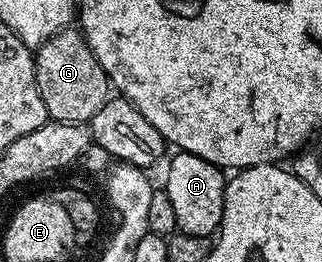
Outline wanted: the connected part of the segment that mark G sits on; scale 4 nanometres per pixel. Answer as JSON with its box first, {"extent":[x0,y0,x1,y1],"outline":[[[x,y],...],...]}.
{"extent":[34,27,112,124],"outline":[[[73,27],[57,32],[48,42],[44,42],[34,52],[34,69],[36,70],[36,86],[40,90],[40,98],[44,98],[46,114],[50,120],[59,120],[65,124],[85,124],[94,117],[96,110],[104,106],[104,102],[111,99],[112,85],[104,74],[100,62],[96,62],[96,54],[86,44],[81,31]]]}

